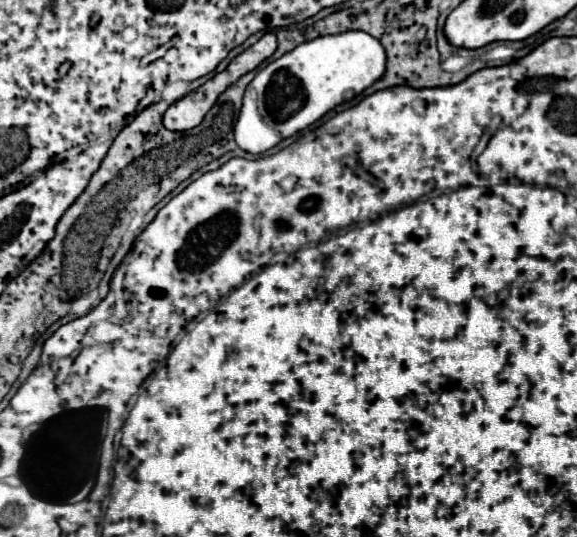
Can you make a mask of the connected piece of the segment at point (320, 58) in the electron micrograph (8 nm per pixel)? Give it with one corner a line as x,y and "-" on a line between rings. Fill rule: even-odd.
345,31
345,33
337,33
337,35
325,35
325,37
317,37
309,43
297,45
293,51
285,53
283,57
271,61
265,69
261,69
255,75
255,79
247,85
245,97
243,97
243,107
241,107
239,119
235,123
235,143
243,151
259,155
259,153
275,147
281,139
287,139
287,137
295,135
297,131
319,121
327,111
331,111
343,103
343,95
347,91
353,91
355,95
363,93
383,73
385,73
383,45
365,31

